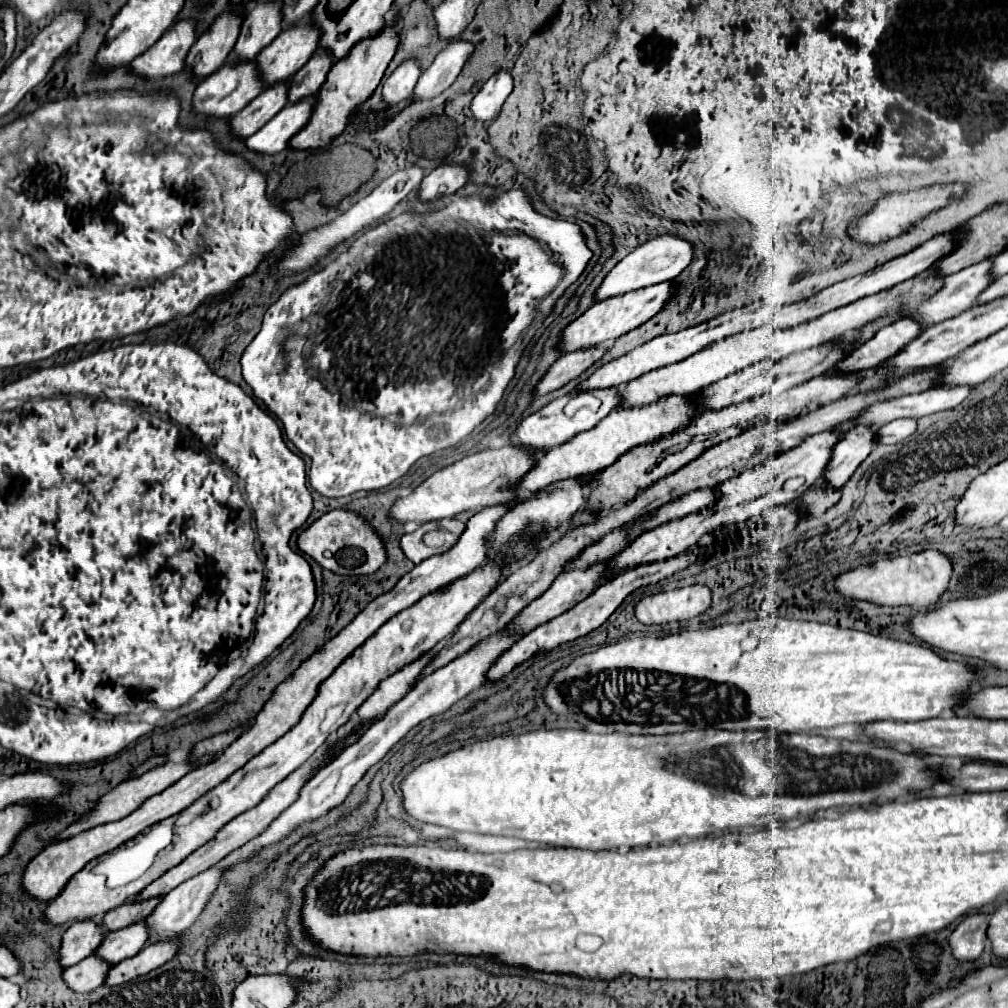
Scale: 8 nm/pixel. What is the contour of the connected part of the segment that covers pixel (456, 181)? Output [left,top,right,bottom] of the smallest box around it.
[419,164,471,200]

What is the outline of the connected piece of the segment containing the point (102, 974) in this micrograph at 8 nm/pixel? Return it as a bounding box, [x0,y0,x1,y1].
[63,954,113,992]

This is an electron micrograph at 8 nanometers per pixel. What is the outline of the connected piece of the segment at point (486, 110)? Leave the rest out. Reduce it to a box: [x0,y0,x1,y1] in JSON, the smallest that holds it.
[471,68,513,122]

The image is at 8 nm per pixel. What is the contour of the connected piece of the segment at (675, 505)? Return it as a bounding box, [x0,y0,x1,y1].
[627,488,719,540]

